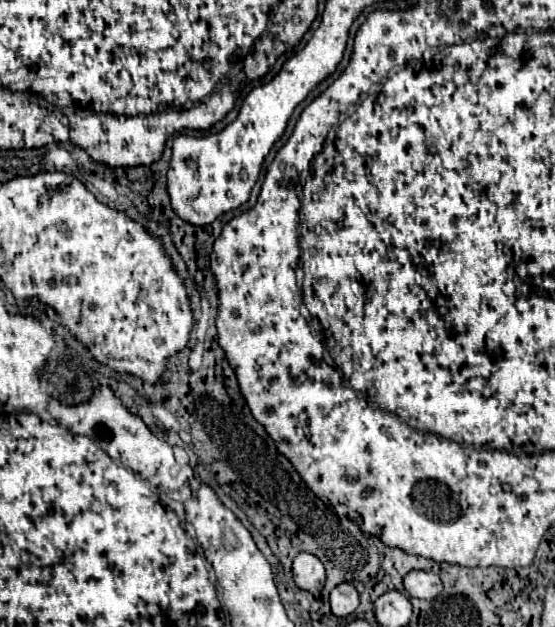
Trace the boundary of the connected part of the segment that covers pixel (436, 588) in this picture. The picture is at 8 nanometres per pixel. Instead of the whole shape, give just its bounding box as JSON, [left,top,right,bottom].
[403,571,443,599]

